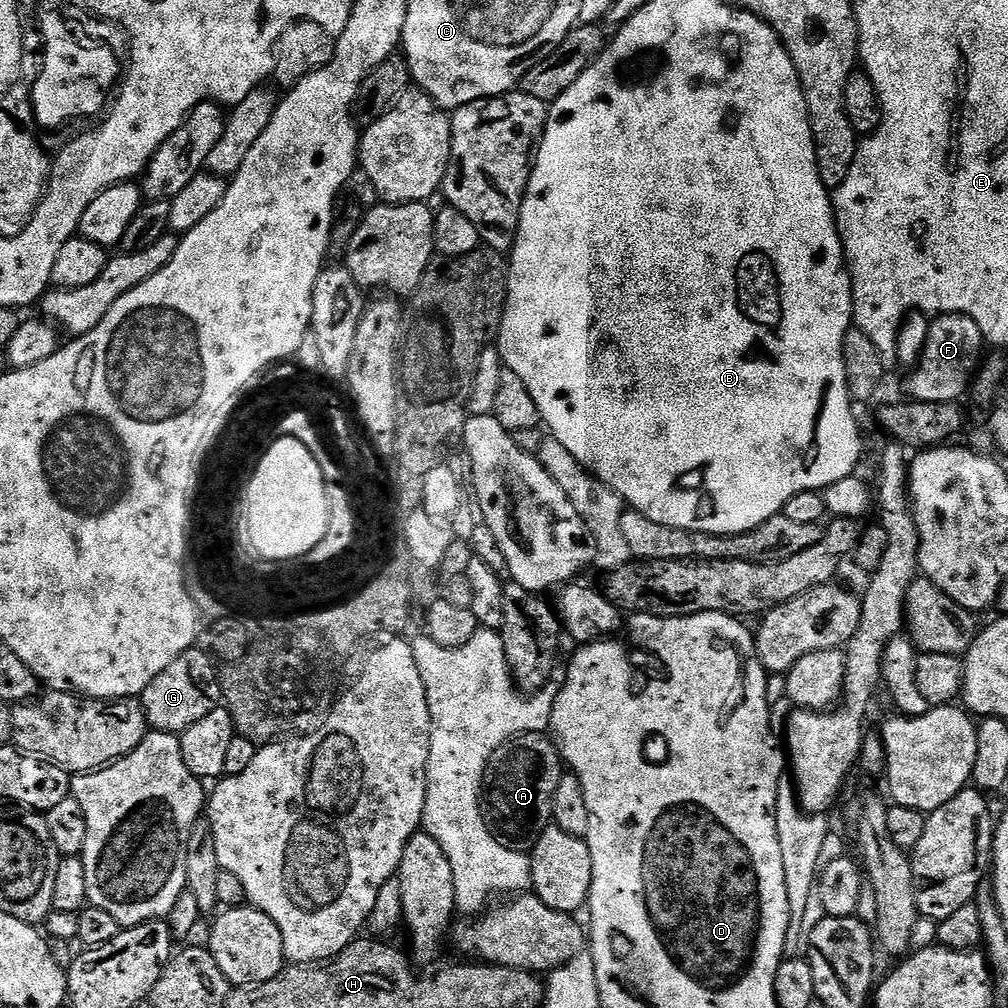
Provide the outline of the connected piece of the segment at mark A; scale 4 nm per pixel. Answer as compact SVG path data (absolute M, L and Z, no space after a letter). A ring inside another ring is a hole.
M539 732L513 737L494 750L480 783L480 813L490 834L506 850L527 853L536 847L540 835L552 824L554 790L561 775L562 757L555 743Z

